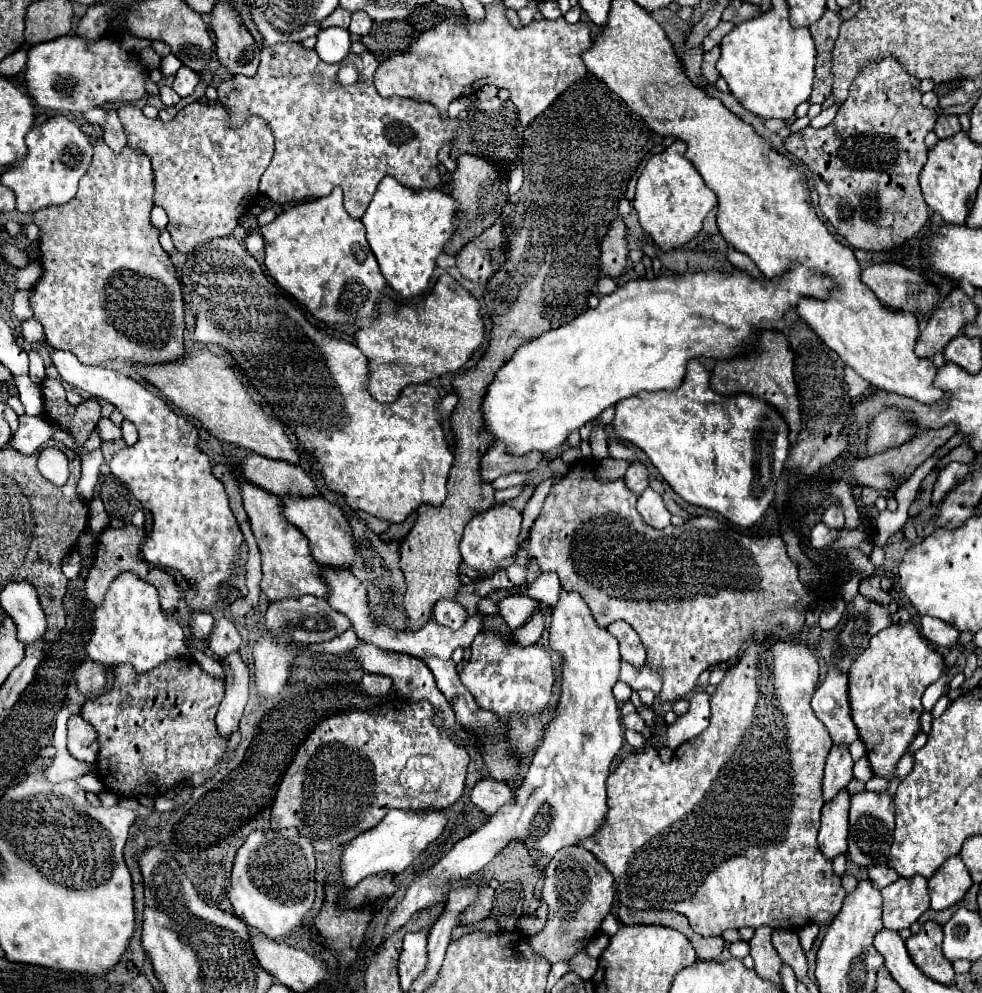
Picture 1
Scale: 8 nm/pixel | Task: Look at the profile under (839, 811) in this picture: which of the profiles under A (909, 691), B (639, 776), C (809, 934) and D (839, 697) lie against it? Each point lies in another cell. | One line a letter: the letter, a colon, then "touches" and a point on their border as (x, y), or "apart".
A: apart
B: touches (817, 836)
C: apart
D: apart

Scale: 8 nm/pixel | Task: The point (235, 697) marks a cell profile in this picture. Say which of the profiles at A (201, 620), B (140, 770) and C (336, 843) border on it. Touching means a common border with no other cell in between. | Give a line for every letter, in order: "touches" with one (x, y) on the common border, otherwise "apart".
A: apart
B: touches (217, 712)
C: apart

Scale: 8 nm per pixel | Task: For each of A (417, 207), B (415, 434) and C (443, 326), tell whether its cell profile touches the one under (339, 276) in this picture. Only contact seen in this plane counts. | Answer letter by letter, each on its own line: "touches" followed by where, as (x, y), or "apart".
A: touches (373, 252)
B: touches (292, 299)
C: touches (377, 305)

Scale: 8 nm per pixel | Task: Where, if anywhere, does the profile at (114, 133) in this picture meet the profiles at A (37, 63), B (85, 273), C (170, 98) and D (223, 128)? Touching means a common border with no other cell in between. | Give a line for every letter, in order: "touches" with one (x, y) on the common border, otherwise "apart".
A: touches (110, 104)
B: touches (111, 147)
C: apart
D: touches (122, 124)

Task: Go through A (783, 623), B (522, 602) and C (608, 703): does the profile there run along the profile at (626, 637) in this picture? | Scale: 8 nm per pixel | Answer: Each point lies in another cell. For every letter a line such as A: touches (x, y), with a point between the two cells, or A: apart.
A: touches (635, 631)
B: apart
C: touches (616, 640)

